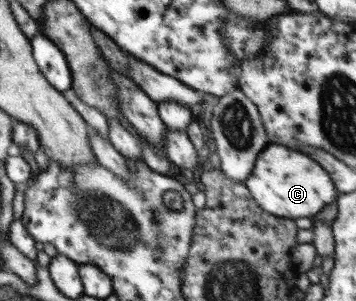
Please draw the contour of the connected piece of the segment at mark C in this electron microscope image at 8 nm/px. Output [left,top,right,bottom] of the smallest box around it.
[244,145,340,221]

